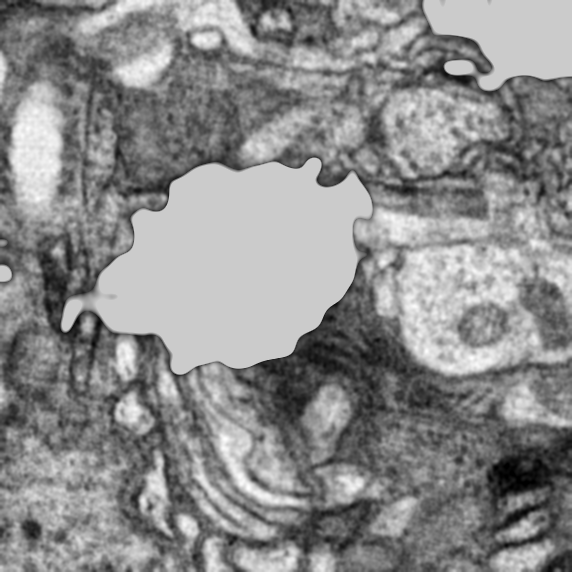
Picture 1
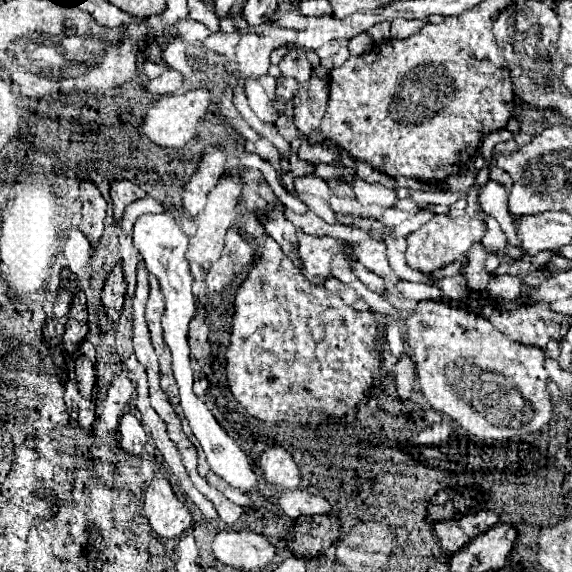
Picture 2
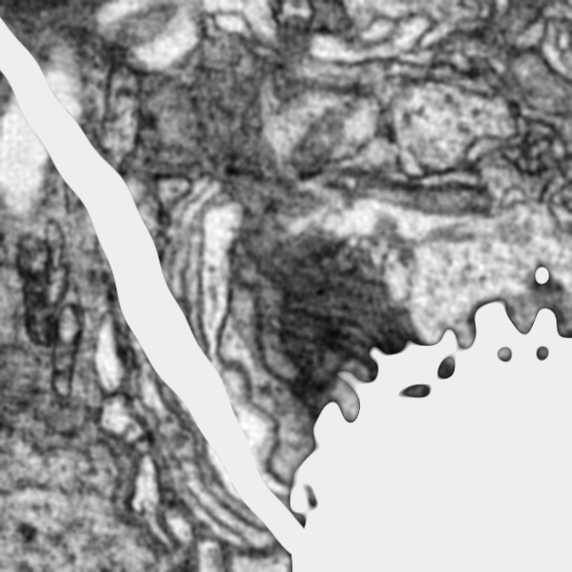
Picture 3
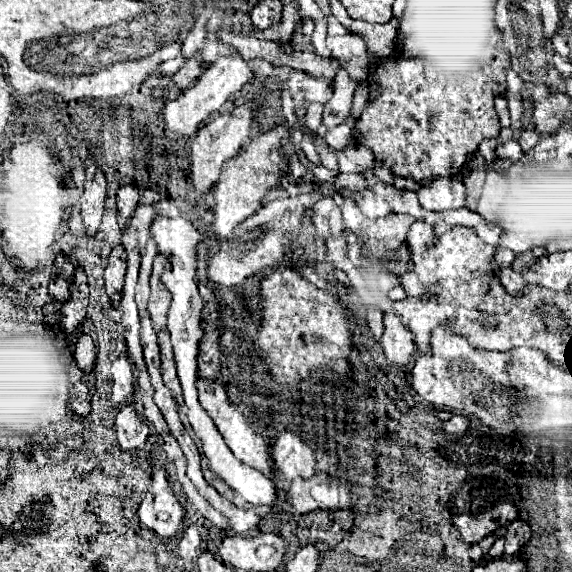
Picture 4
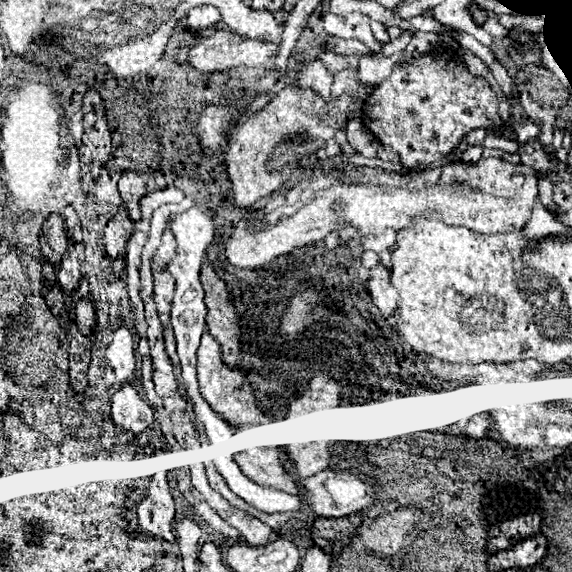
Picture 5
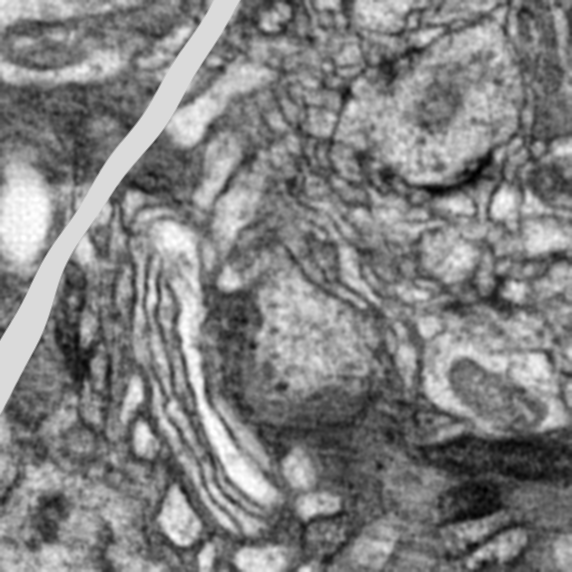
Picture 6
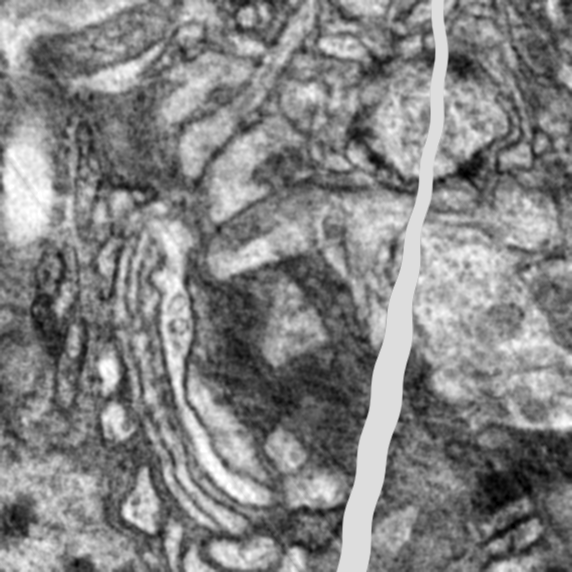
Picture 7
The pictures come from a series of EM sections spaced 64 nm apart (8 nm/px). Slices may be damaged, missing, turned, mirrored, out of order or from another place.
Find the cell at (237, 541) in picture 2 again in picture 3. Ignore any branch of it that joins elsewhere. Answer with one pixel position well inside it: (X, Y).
(280, 568)

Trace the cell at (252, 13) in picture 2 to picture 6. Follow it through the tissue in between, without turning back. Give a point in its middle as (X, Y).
(278, 14)

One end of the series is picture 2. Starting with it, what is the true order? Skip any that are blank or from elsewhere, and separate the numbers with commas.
2, 6, 4, 7, 5, 1, 3

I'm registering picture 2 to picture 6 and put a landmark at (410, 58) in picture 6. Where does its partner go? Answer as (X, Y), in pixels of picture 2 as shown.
(394, 48)

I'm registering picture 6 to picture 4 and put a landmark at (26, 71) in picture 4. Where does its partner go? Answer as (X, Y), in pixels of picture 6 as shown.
(8, 59)

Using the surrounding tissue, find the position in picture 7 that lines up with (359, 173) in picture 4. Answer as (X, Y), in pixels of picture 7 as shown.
(357, 173)

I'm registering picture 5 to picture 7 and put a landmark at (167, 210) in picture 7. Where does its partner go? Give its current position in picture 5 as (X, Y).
(179, 200)

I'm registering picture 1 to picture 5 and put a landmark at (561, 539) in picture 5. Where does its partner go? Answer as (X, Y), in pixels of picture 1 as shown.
(557, 515)

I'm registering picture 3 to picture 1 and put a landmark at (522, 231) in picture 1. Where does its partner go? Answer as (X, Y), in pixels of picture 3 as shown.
(526, 228)

